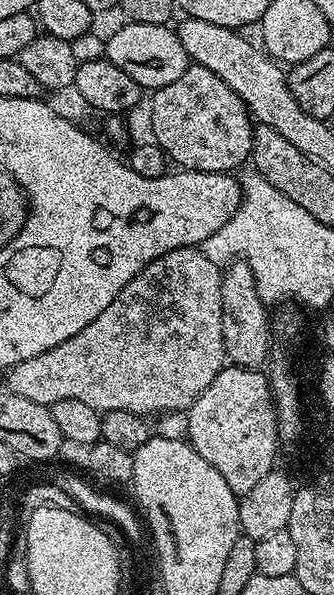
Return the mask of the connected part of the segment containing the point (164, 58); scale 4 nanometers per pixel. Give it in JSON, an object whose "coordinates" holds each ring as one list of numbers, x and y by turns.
{"coordinates":[[124,23,121,29,116,29,108,37,108,46,103,56,114,67,126,71,134,83,138,83,141,90,155,91,166,87,166,83,174,83,190,64,186,48,179,42,179,35,175,28,168,25,155,25,154,23]]}

